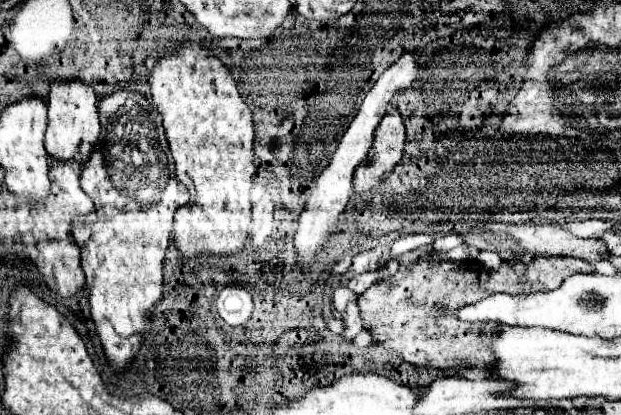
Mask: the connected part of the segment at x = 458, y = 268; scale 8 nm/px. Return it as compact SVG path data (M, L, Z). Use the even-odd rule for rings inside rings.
M418 248L400 258L396 276L372 284L360 296L358 306L364 328L372 334L376 344L394 350L402 360L414 366L428 366L436 370L490 366L494 364L494 352L490 352L490 332L496 332L502 324L460 322L454 318L454 312L460 306L472 304L490 294L514 290L516 284L560 284L574 272L590 274L596 270L588 260L580 258L562 258L560 262L552 262L552 258L536 258L526 264L524 274L516 274L514 266L508 262L502 262L498 270L490 270L478 262L474 266L470 260L440 260L438 252ZM436 308L442 308L442 312Z

